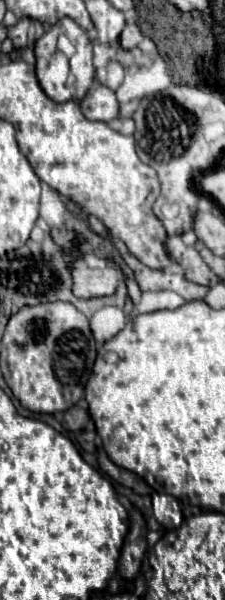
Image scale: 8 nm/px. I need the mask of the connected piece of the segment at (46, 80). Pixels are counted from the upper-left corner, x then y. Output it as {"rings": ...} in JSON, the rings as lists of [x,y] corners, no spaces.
{"rings":[[[62,19],[62,21],[58,21],[52,29],[46,31],[46,35],[42,35],[42,39],[38,39],[38,43],[36,43],[36,47],[34,47],[34,53],[36,53],[36,75],[38,75],[38,81],[40,81],[42,89],[46,91],[46,95],[48,95],[50,99],[58,101],[58,103],[64,103],[64,101],[70,101],[70,99],[82,101],[84,95],[88,93],[92,81],[94,81],[94,67],[92,67],[92,61],[90,61],[90,59],[88,59],[88,61],[82,59],[82,61],[84,61],[84,75],[73,72],[76,76],[76,83],[72,83],[72,85],[68,87],[68,83],[66,83],[70,73],[68,57],[66,57],[64,53],[58,51],[59,39],[60,47],[67,44],[64,37],[65,33],[68,33],[70,41],[76,41],[74,45],[78,45],[78,47],[82,47],[82,49],[92,49],[92,43],[90,43],[86,31],[84,31],[82,27],[78,27],[72,19]]]}

